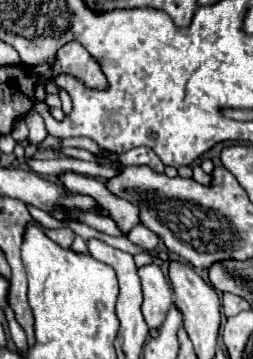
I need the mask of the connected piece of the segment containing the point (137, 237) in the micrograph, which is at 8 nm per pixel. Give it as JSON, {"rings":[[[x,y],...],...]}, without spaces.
{"rings":[[[136,225],[126,237],[128,237],[134,245],[138,245],[138,247],[142,247],[142,249],[146,249],[146,251],[152,251],[152,249],[158,245],[158,237],[156,237],[150,229],[146,229],[144,225]]]}

